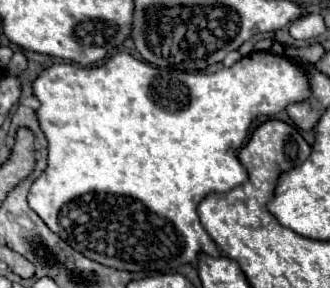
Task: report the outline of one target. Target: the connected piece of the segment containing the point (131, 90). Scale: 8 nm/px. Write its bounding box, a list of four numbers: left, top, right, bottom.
[29,52,309,272]

